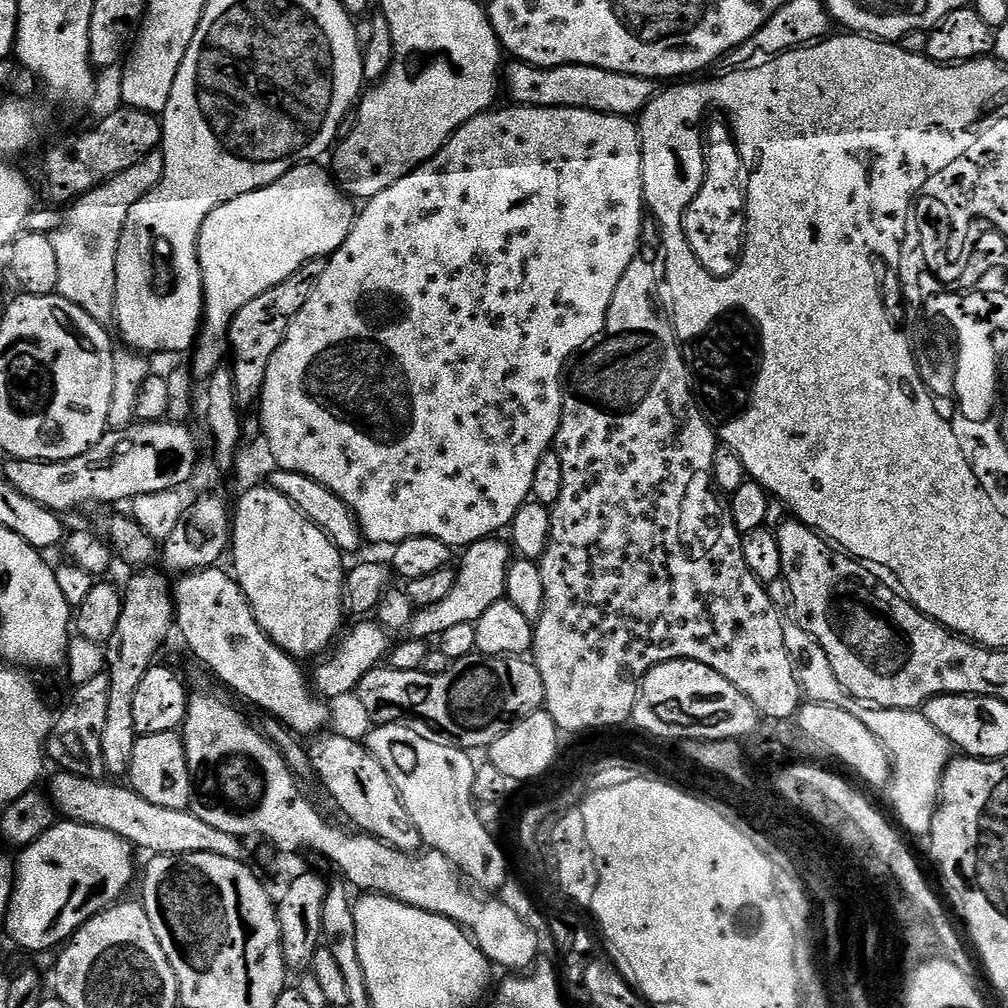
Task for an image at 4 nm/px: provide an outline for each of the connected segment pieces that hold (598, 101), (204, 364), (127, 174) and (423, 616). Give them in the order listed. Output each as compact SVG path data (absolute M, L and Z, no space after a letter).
M512 62L502 72L502 88L508 91L508 96L513 105L527 106L530 108L585 108L591 112L601 112L611 116L635 117L644 111L654 95L653 81L644 76L631 76L621 72L602 70L585 64L563 64L557 68L539 68L533 64Z
M316 162L299 164L282 178L266 187L239 195L230 202L216 207L206 218L199 232L199 266L203 276L204 315L198 343L190 362L193 377L207 380L219 369L227 354L228 330L233 315L252 302L259 294L280 285L306 262L326 258L340 248L355 224L356 206L352 198L336 183L332 174Z
M140 164L122 170L114 179L72 201L64 221L50 232L54 254L58 258L58 286L62 298L74 302L90 318L108 326L116 318L116 251L126 214L134 202L147 194L149 185L140 184Z
M489 538L469 544L463 549L461 556L464 557L460 560L460 568L455 569L456 577L450 594L446 594L446 598L434 606L413 611L411 638L431 641L450 630L450 626L458 626L458 622L475 624L482 618L482 614L486 614L486 610L490 610L490 606L494 606L494 602L505 599L506 574L514 559L514 552L505 541L504 544L500 538Z

